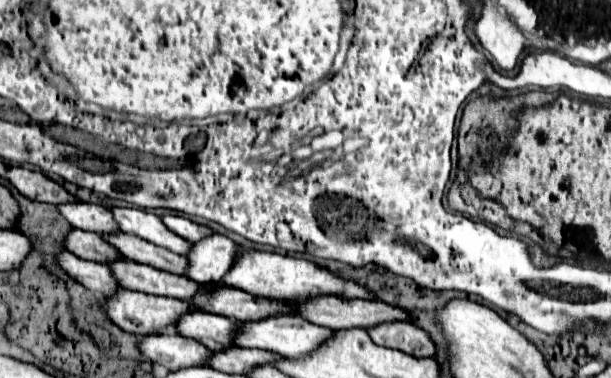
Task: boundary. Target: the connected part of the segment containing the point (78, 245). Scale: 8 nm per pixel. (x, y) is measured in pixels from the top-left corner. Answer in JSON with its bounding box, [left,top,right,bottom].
[64,230,122,262]

